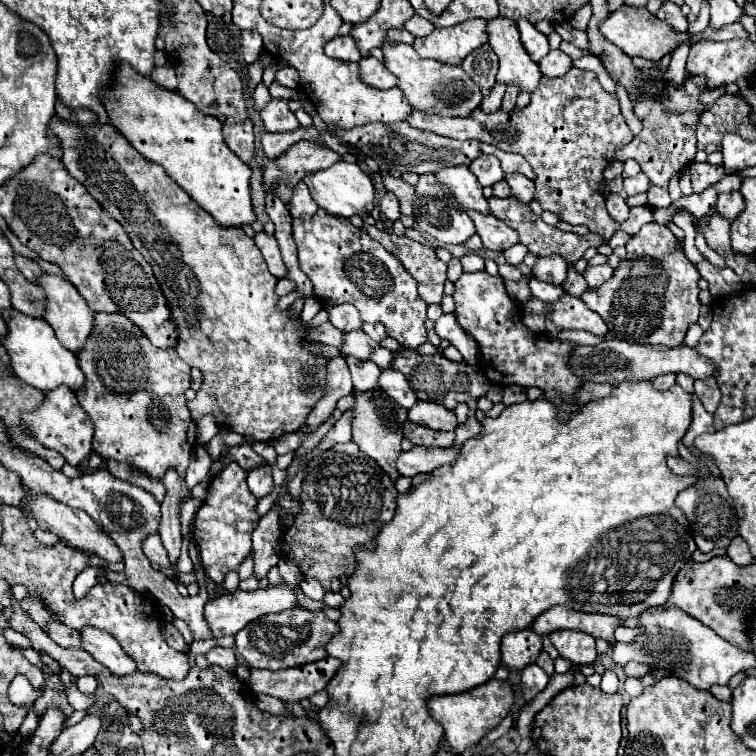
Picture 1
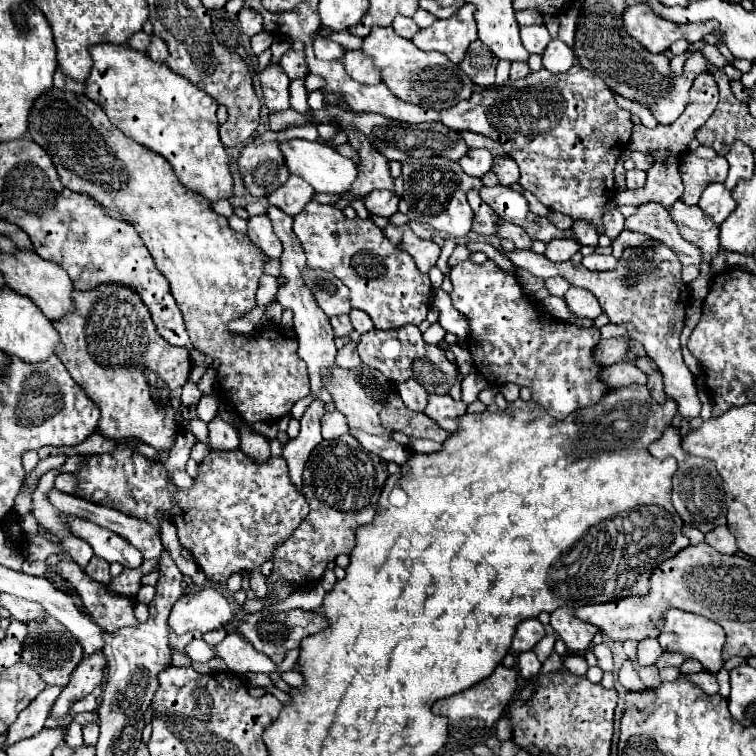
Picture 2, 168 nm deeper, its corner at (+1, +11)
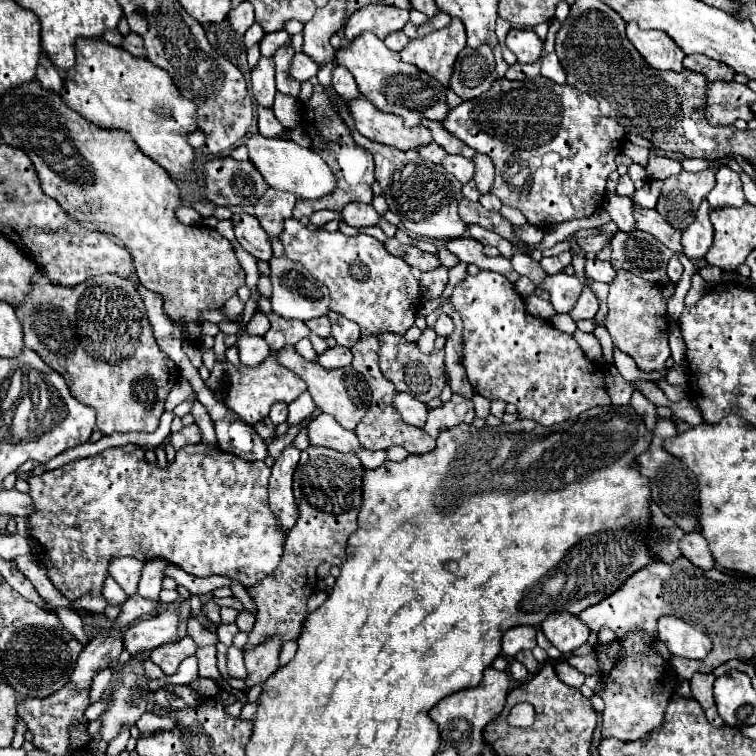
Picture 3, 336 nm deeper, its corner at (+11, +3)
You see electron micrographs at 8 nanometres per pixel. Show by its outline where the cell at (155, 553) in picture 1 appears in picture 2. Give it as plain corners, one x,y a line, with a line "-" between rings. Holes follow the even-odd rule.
56,488
50,492
50,502
54,504
54,508
60,508
66,514
78,514
86,520
106,526
108,530
114,530
124,540
128,540
132,546
136,546
144,554
144,558
158,558
162,552
160,532
154,524
146,520
126,516
110,506
100,506
100,504
94,504
78,496
62,494

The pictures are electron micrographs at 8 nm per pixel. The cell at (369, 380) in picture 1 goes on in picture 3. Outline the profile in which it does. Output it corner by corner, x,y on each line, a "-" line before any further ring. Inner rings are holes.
334,346
334,348
328,348
326,352
322,352
322,354
318,356
318,362
320,362
324,368
350,366
350,364
352,364
352,352
350,352
350,348

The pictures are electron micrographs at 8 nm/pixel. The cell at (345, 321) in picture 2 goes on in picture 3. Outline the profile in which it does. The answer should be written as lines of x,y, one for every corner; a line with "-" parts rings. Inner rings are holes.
318,316
318,318
312,318
312,320
306,320
306,326
316,336
322,336
322,338
330,336
330,324
328,324
326,316

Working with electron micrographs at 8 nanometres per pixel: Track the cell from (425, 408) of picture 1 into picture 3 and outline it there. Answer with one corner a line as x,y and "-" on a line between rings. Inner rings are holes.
454,394
450,402
428,412
424,432
428,432
432,438
438,438
438,434
442,430
454,428
454,426
464,424
464,422
466,424
474,422
474,404
472,404
472,400

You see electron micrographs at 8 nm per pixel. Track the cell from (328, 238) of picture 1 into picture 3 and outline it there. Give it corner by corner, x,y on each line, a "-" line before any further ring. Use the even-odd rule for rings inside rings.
288,218
284,232
280,234
284,254
290,260
298,260
330,290
330,310
356,322
362,336
370,334
404,334
414,326
416,312
420,308
418,280
410,274
410,266
386,252
384,244
372,236
356,234
352,238
342,232
326,232
322,228
310,228
302,222

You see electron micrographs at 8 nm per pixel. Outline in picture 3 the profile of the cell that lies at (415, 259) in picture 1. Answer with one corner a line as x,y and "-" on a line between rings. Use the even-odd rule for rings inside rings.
390,238
384,242
386,250
392,254
392,256
398,256
402,258
406,264
418,268
420,272
428,272
428,270
434,270
440,266
440,260
436,254
428,254
428,252
422,252
418,250
416,246
406,246
406,244
400,244
396,238

